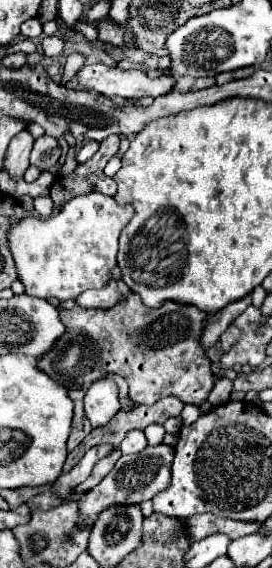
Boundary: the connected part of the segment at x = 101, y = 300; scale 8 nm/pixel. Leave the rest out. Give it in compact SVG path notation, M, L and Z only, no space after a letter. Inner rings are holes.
M111 280L108 285L99 290L85 290L75 298L75 304L81 308L111 308L119 302L121 296L129 296L131 290L123 282ZM118 286L119 288L113 288Z

